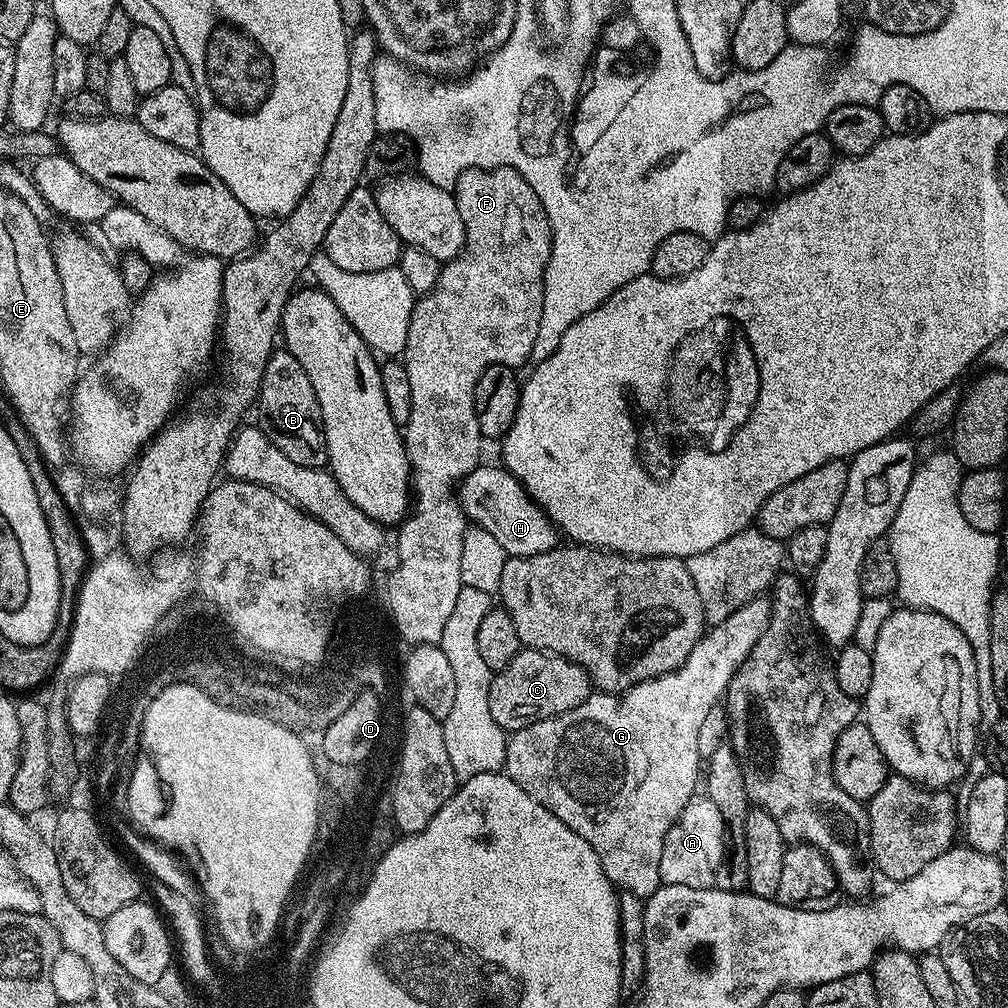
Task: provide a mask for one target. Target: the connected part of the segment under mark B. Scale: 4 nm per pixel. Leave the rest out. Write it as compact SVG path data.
M276 350L266 362L266 370L260 379L258 409L260 420L258 427L290 458L290 462L298 462L298 466L307 468L328 468L328 451L326 450L326 434L322 422L322 410L318 406L318 394L314 394L314 386L306 370L302 370L302 362L294 358L286 350Z

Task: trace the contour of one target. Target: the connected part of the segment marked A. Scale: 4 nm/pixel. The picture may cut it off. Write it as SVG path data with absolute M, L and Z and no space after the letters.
M707 794L693 796L674 826L670 826L670 834L666 834L666 842L662 846L661 881L674 886L713 887L714 874L718 874L725 847L726 829L718 806L710 802Z

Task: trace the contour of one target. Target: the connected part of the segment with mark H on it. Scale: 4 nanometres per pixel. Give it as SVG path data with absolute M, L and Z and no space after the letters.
M477 466L465 480L458 485L458 499L464 515L475 527L494 534L494 538L509 556L533 556L549 552L557 547L558 529L552 523L547 512L541 510L529 496L520 479L512 475L507 468L484 468Z

